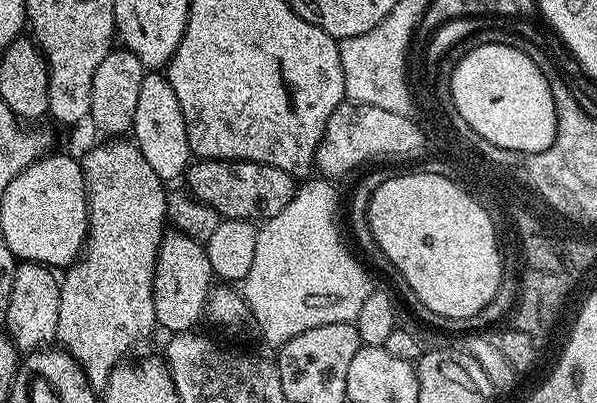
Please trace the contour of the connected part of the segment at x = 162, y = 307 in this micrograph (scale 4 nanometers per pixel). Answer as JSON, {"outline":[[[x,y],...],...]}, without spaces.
{"outline":[[[166,230],[161,237],[161,248],[157,254],[153,278],[157,327],[166,327],[166,332],[169,333],[193,331],[196,323],[206,314],[209,292],[214,283],[211,261],[205,256],[204,246],[181,231]]]}

